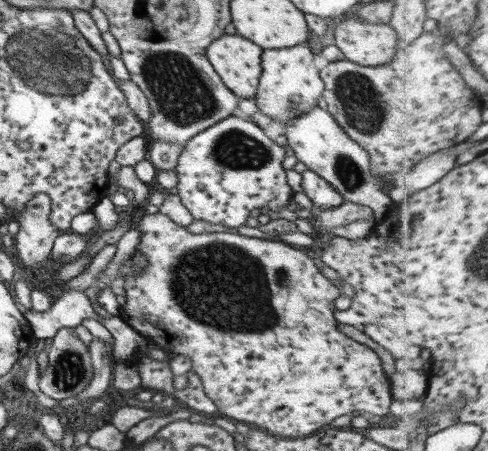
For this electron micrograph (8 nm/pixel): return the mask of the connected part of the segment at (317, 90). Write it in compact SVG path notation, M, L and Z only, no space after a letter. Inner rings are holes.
M307 42L291 46L291 48L262 50L261 72L253 97L263 116L267 116L273 120L272 122L277 122L285 127L289 120L315 108L319 96L322 96L324 85L318 70L313 66L313 55Z

